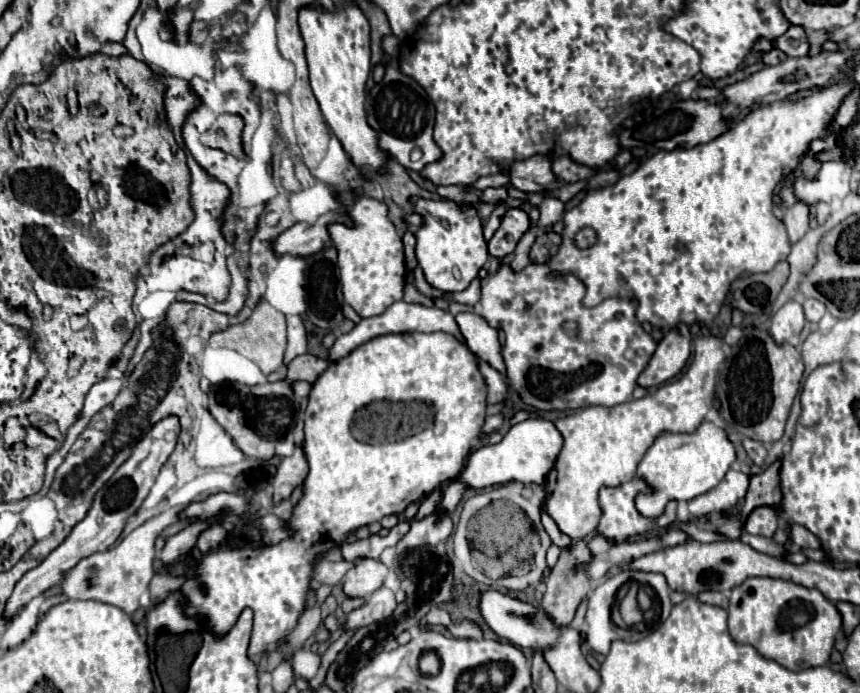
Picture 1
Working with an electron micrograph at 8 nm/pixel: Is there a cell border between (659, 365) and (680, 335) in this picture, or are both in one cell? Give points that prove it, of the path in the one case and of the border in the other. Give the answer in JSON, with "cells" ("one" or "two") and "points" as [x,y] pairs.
{"cells":"one","points":[[673,350]]}

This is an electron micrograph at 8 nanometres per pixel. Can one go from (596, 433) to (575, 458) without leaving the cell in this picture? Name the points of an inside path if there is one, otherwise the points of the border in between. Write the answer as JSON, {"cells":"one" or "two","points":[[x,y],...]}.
{"cells":"one","points":[[587,448]]}

